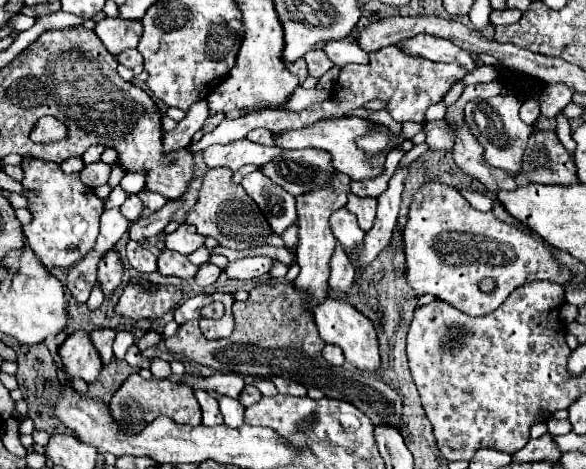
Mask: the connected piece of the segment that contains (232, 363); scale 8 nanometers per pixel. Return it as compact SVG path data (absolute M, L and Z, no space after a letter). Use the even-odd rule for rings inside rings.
M272 279L270 283L262 283L250 291L246 301L236 301L232 305L234 315L234 331L226 339L210 341L202 335L198 321L186 321L178 327L178 331L166 339L166 349L172 353L180 353L204 367L210 367L220 373L240 373L240 375L256 375L256 377L288 377L302 385L318 387L326 397L344 399L364 411L374 425L388 423L400 425L402 417L402 401L400 395L376 379L372 373L360 371L356 367L332 367L322 357L322 347L318 345L318 329L314 325L312 315L300 307L304 299L292 291L292 283L286 279Z

